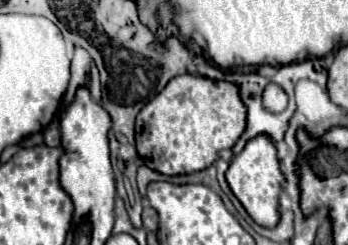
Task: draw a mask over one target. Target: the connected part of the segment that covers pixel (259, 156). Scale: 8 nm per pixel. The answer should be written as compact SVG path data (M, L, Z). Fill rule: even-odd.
M259 135L251 139L245 149L233 157L229 169L227 169L227 183L233 191L233 195L241 201L245 211L251 215L251 219L261 225L261 227L275 227L279 221L277 213L277 197L279 197L279 183L283 181L277 155L275 155L275 145L269 137Z

